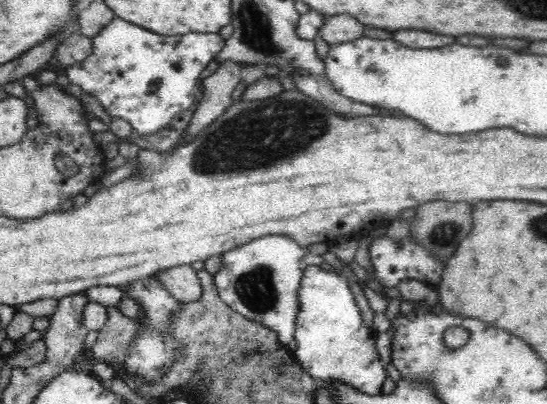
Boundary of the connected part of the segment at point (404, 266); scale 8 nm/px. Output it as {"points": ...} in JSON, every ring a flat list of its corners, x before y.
{"points":[[410,235,402,241,390,239,383,236,379,239,374,239,370,247,371,262,375,268,375,277,384,287,394,287,403,279,416,279,426,283,426,285,434,288,434,285,439,285,440,277,444,271,444,263,432,259,430,252,424,250,422,246,416,244]]}

